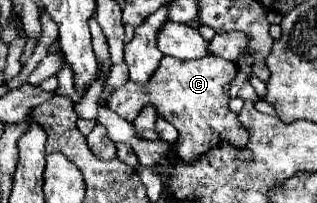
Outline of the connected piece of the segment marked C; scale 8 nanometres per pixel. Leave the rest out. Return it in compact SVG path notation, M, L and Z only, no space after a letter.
M164 56L150 78L148 84L126 82L116 88L108 100L108 108L114 110L120 118L132 122L146 104L154 104L158 114L164 116L178 130L180 138L176 150L184 162L192 162L220 140L228 140L235 146L248 142L248 132L244 129L238 116L228 110L228 84L230 84L230 62L218 56L204 56L198 60L178 60Z

